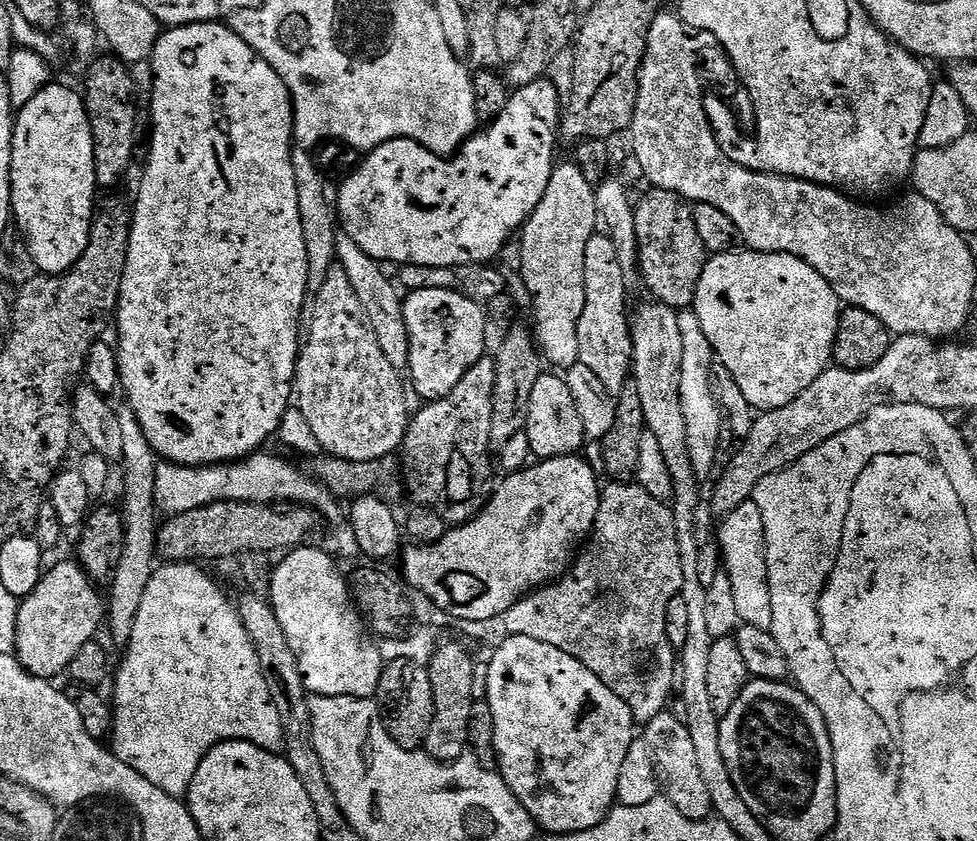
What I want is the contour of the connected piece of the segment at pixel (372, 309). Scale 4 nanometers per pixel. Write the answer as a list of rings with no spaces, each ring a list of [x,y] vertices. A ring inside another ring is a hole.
[[[340,234],[336,237],[336,259],[339,267],[346,270],[346,278],[350,278],[350,286],[354,286],[354,294],[358,294],[358,302],[362,302],[362,310],[366,310],[366,318],[370,318],[370,326],[374,330],[374,338],[378,338],[378,346],[382,354],[386,354],[386,362],[394,366],[394,370],[403,373],[410,362],[410,334],[406,334],[406,318],[404,302],[399,287],[383,272],[381,261],[370,258],[354,238]]]

